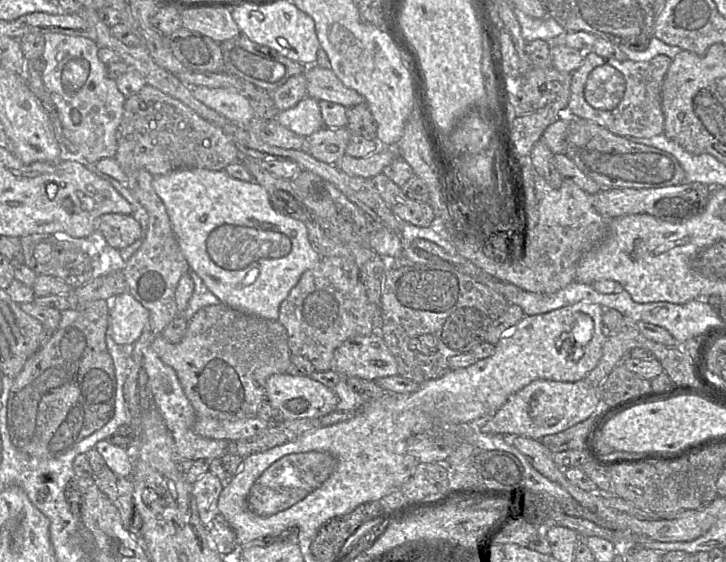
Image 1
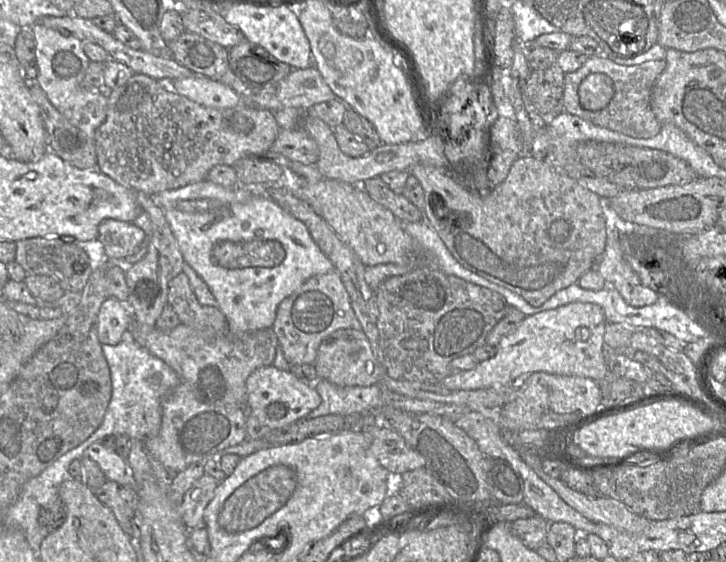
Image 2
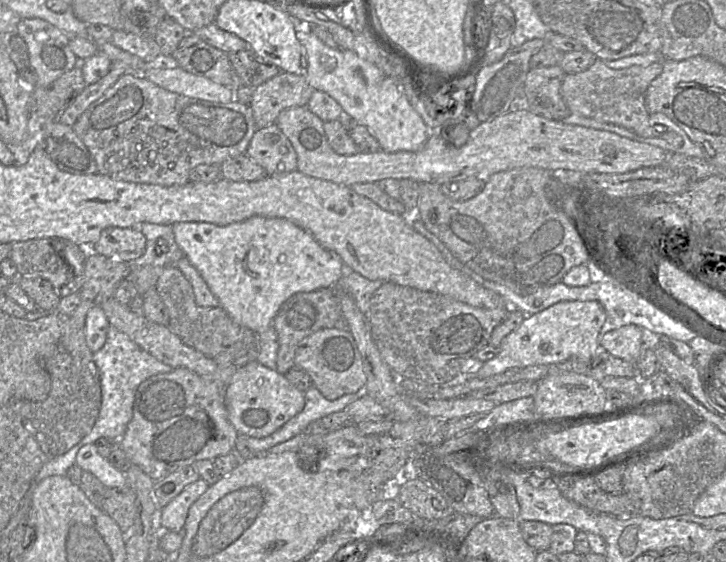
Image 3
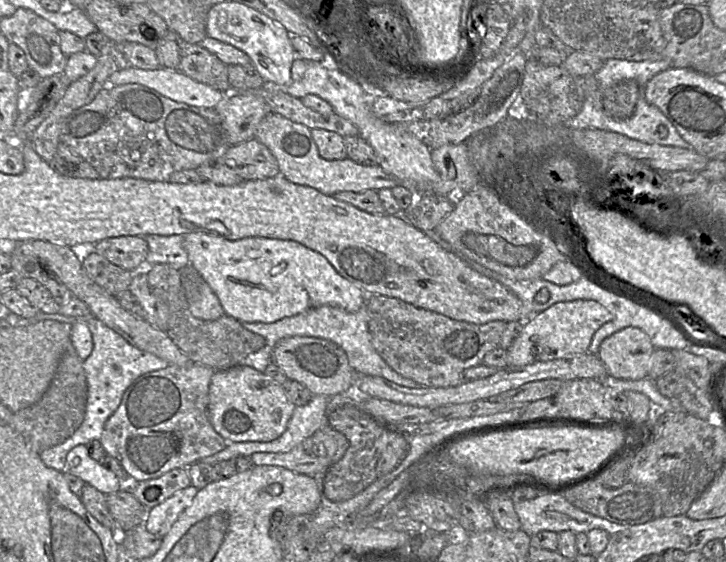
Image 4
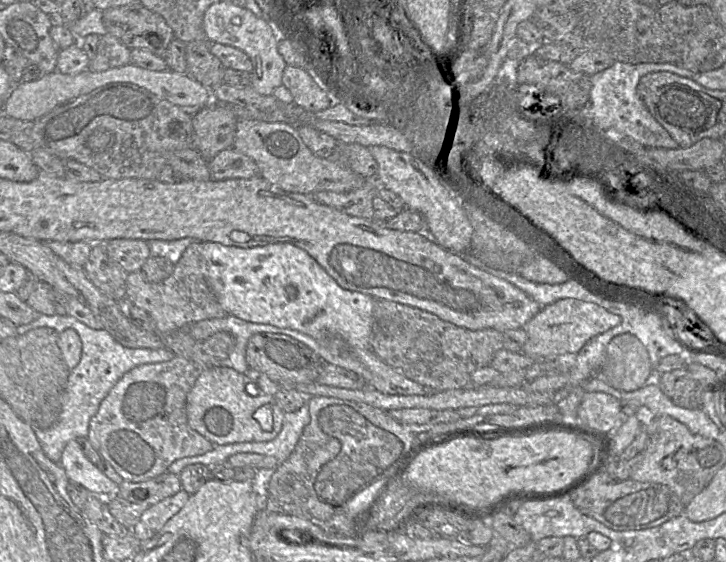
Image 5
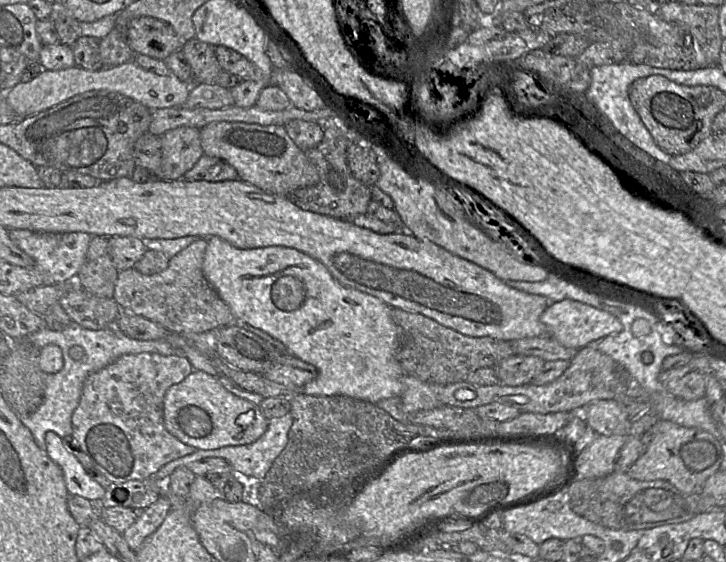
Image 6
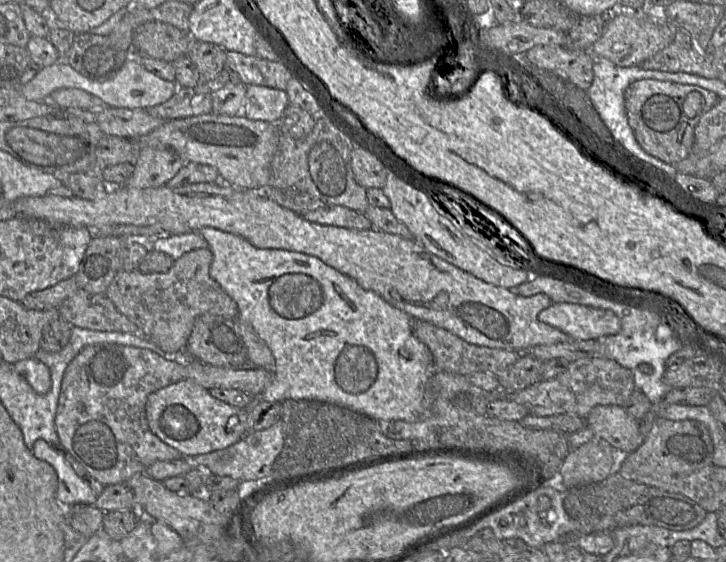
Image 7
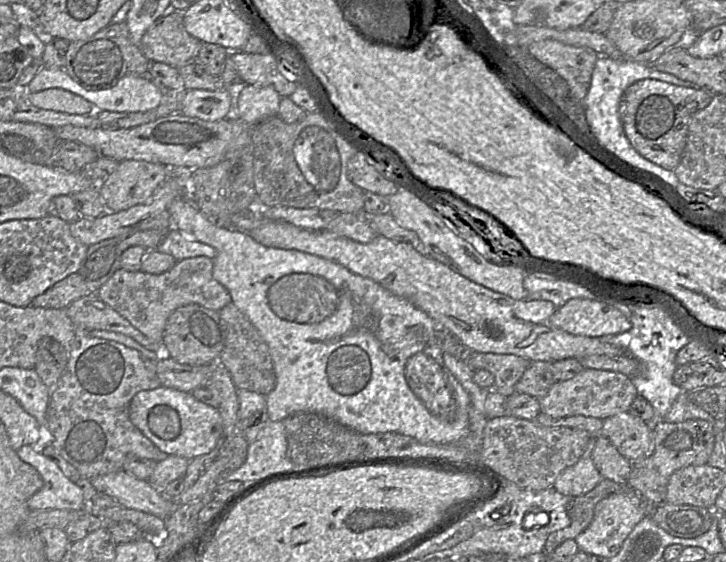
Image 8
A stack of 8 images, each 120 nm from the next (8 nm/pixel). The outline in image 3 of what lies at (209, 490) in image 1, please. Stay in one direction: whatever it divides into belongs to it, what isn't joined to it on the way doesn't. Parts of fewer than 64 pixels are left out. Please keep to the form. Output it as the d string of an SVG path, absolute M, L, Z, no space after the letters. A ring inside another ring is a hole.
M199 478L188 485L170 503L159 510L157 523L169 531L182 531L191 505L208 489L210 485Z

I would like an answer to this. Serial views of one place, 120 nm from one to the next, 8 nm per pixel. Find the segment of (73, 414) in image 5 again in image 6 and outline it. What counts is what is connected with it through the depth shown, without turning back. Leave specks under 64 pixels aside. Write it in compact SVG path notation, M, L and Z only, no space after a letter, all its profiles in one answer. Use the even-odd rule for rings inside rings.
M74 321L63 331L53 331L44 327L40 331L19 340L19 342L22 345L33 346L38 349L54 344L59 346L63 353L63 368L56 374L48 374L45 378L44 398L41 405L33 413L20 417L22 424L31 431L38 447L45 451L45 436L48 432L53 432L61 438L72 435L72 415L79 405L83 385L91 374L127 354L148 352L164 356L182 355L180 350L172 347L166 341L131 338L117 327L90 330Z

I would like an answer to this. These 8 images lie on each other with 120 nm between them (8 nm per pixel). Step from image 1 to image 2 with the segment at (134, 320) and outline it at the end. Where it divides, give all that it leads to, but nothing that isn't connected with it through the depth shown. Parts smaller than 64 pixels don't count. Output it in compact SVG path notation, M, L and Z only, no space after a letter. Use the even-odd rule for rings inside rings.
M109 297L98 314L98 337L102 344L117 345L128 331L132 313L127 303Z

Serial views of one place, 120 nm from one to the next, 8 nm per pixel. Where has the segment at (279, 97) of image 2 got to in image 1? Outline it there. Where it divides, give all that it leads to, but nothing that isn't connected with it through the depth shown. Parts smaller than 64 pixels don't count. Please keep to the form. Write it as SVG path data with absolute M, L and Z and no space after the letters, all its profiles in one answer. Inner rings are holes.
M308 66L304 72L307 81L307 96L318 101L326 100L346 108L364 103L364 97L347 88L331 68Z

